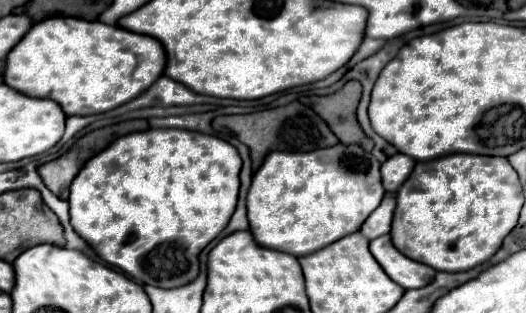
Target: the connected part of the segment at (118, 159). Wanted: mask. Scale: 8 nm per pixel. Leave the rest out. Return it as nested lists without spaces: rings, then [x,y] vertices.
[[[147,129],[147,131],[139,131],[139,133],[129,133],[123,135],[119,139],[115,139],[107,149],[103,149],[101,153],[97,153],[95,157],[91,157],[83,169],[79,171],[79,175],[73,179],[71,183],[71,195],[69,195],[69,213],[71,213],[71,225],[77,231],[79,237],[83,237],[95,251],[97,255],[119,267],[121,271],[125,271],[127,275],[131,275],[135,281],[141,281],[145,285],[155,285],[155,287],[163,287],[163,289],[173,289],[173,287],[181,287],[187,285],[189,281],[193,281],[199,273],[199,253],[227,227],[231,215],[235,213],[235,205],[237,205],[237,193],[239,193],[239,171],[241,171],[241,157],[237,153],[237,149],[213,135],[205,135],[205,133],[197,133],[197,131],[187,131],[187,129]]]

